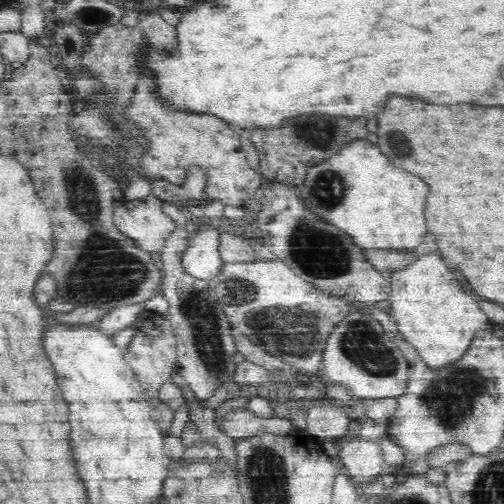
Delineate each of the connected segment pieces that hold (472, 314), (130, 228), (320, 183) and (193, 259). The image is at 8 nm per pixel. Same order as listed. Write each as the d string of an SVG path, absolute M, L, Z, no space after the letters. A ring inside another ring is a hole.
M424 254L418 260L414 259L410 266L390 273L388 277L392 285L392 292L388 298L391 302L389 311L402 337L418 350L426 367L432 370L443 369L464 358L464 354L470 350L476 332L481 330L489 320L486 313L478 308L478 304L470 300L470 296L462 290L454 272L436 254Z
M144 196L136 200L124 200L114 214L116 226L126 236L136 241L148 252L158 252L164 246L164 240L178 226L162 210L162 200L157 196Z
M352 142L352 144L348 144L348 146L344 146L336 156L332 156L330 160L326 160L326 162L320 162L320 164L316 164L316 166L312 166L310 170L308 170L308 174L306 174L306 180L298 186L298 198L300 198L300 203L302 203L302 207L309 214L314 214L314 216L318 216L320 221L324 221L324 223L328 225L332 225L334 227L340 228L340 230L344 230L346 234L350 234L352 236L352 242L355 242L355 245L360 247L361 249L388 249L392 248L392 250L414 250L414 248L418 248L420 244L422 244L422 234L424 232L428 232L428 228L426 228L426 218L424 218L424 202L426 202L426 196L428 194L428 186L426 186L426 182L422 180L422 178L418 178L416 174L410 174L408 170L400 170L400 168L396 168L384 154L380 154L380 148L378 146L374 146L374 144L368 144L368 142Z
M199 225L189 236L187 251L182 255L183 265L192 275L202 279L216 276L225 265L219 246L226 230Z

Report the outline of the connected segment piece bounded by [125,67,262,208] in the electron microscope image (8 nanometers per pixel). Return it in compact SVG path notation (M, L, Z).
M144 67L136 85L133 105L125 112L130 118L139 120L151 142L148 152L142 156L142 170L148 177L160 177L170 182L184 182L188 164L203 164L201 168L208 170L208 182L205 198L208 201L220 200L224 206L246 207L254 193L261 188L260 178L256 170L246 161L246 155L240 147L238 132L230 128L228 122L214 114L202 114L192 110L168 108L160 98L160 88L156 82L155 68Z

